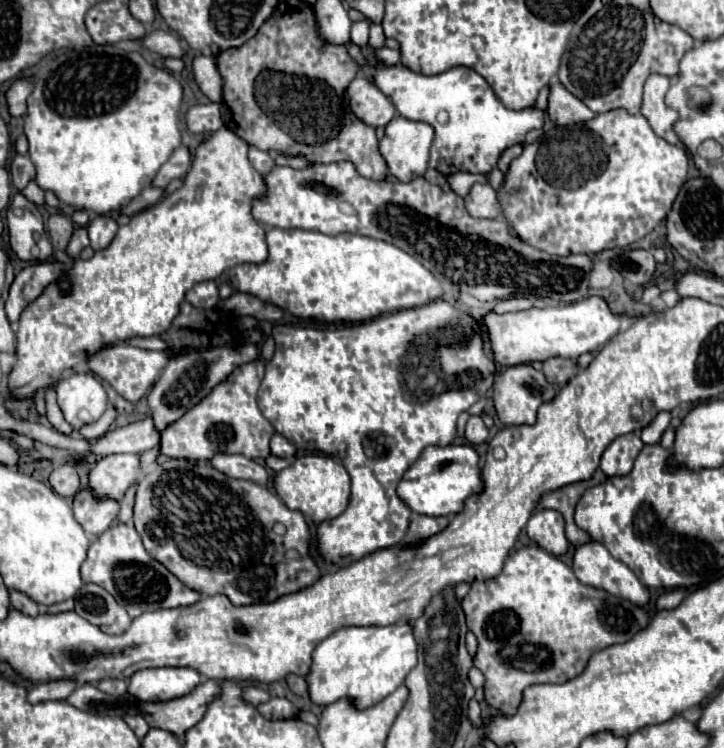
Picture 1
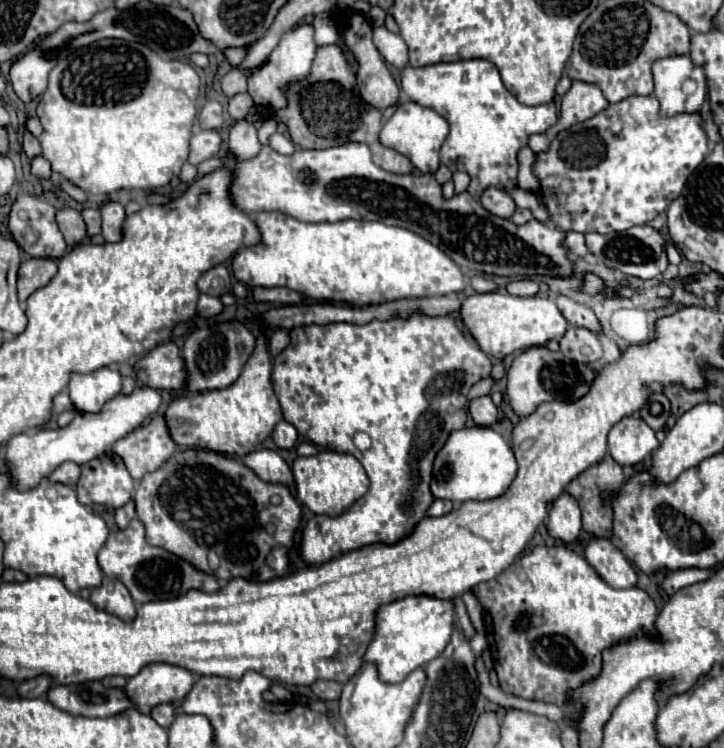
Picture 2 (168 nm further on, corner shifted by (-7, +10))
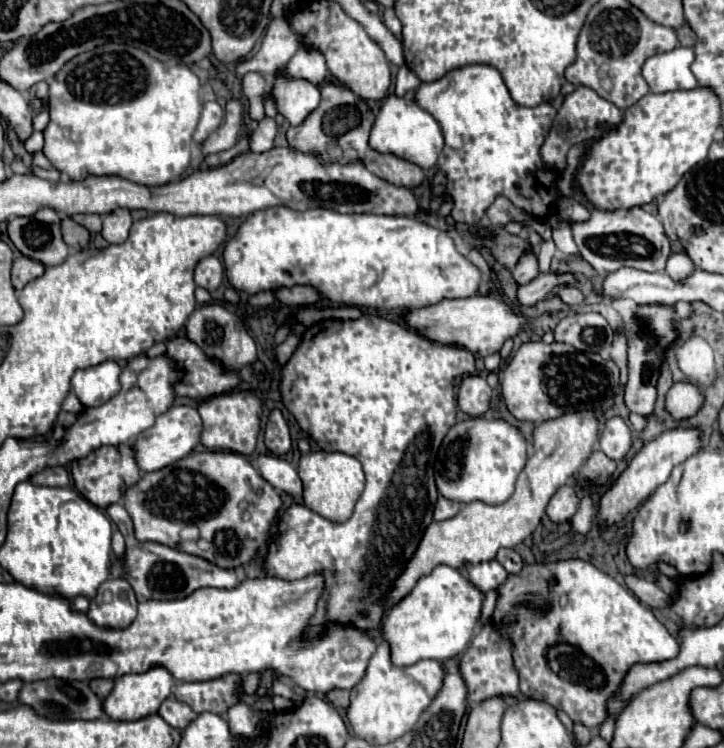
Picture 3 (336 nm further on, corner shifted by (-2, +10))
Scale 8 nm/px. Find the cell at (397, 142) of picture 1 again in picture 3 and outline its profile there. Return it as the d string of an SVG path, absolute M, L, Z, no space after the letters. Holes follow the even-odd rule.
M388 96L372 126L370 146L378 152L390 152L398 158L414 162L422 170L430 170L436 166L436 160L444 148L444 138L438 122L426 110L422 110L414 100Z

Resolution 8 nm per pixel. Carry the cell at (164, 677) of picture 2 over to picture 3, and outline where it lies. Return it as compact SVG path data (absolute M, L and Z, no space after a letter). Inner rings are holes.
M154 666L148 672L142 674L126 674L116 678L114 690L104 700L104 712L112 720L140 720L144 716L156 714L162 700L166 700L172 694L174 688L174 676L164 666Z

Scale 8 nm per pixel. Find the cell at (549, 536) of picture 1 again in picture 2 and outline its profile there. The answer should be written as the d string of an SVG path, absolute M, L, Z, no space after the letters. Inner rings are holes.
M571 494L559 496L549 512L547 530L553 538L561 538L565 542L573 542L581 530L581 510L577 500Z

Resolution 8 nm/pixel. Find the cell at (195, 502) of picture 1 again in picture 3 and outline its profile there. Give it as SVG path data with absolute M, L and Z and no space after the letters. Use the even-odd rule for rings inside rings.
M190 452L166 468L144 474L138 484L126 490L124 508L132 516L134 534L140 542L158 542L196 554L220 568L236 570L256 558L256 552L268 542L266 532L282 508L282 498L260 478L246 456L236 452ZM258 488L264 490L262 496L256 494ZM192 524L198 528L196 540L192 540ZM200 540L208 542L210 548L200 550Z

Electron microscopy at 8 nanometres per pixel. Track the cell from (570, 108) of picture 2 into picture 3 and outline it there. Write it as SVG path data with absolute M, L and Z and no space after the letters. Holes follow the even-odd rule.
M578 86L572 94L568 94L554 118L554 124L550 128L550 134L548 138L544 140L542 148L540 148L540 156L544 160L544 164L548 168L554 168L554 170L564 170L566 168L566 154L568 150L574 146L574 144L580 144L584 140L590 140L590 138L596 138L602 134L602 130L598 128L600 122L606 122L608 126L614 126L622 120L622 112L620 108L616 108L612 102L608 102L606 98L598 96L592 88L588 86Z

